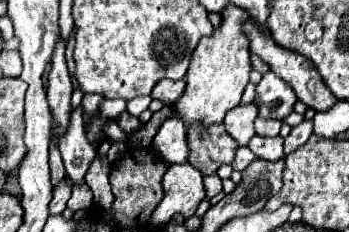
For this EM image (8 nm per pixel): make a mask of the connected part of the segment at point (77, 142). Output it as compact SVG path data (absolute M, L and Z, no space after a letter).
M77 106L71 114L71 126L59 144L59 152L63 156L67 174L75 180L75 184L83 184L83 176L95 158L95 146L85 136L83 128L83 106Z

